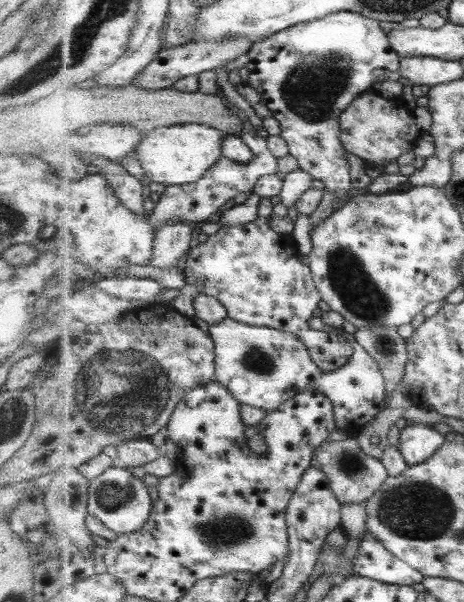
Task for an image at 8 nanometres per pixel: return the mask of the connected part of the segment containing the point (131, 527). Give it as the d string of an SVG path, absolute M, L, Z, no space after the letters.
M110 467L90 480L90 498L88 501L88 513L97 517L105 527L109 527L116 534L130 534L143 529L151 517L154 501L147 485L141 478L141 469Z

